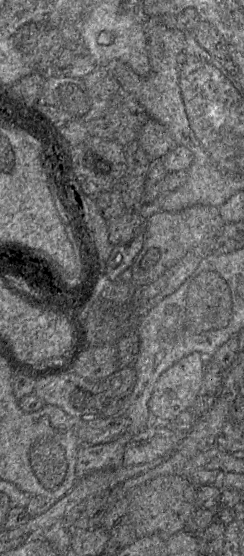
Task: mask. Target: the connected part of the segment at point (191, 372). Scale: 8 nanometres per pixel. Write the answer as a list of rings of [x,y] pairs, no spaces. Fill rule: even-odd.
[[[192,352],[167,368],[155,383],[148,402],[153,419],[170,422],[181,412],[190,410],[200,390],[207,359],[199,352]]]

